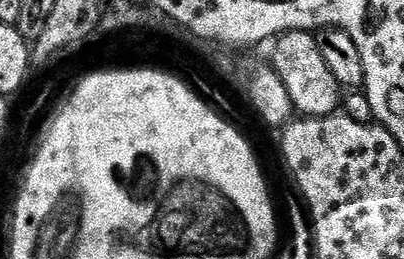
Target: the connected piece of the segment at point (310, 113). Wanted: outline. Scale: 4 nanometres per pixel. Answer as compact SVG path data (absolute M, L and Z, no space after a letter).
M294 30L280 34L274 39L273 46L273 67L288 89L294 109L305 118L323 118L326 114L336 113L341 106L341 87L325 60L320 39L306 30Z

